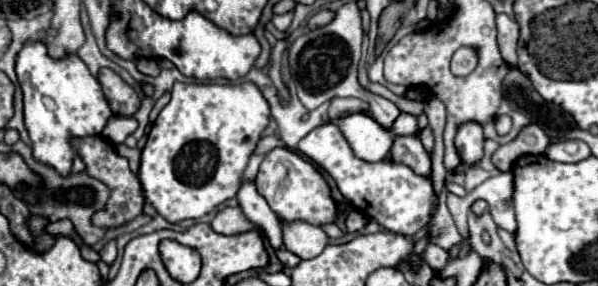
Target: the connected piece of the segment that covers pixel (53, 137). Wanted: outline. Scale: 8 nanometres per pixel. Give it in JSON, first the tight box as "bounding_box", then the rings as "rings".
{"bounding_box":[16,39,114,175],"rings":[[[32,39],[16,55],[16,75],[24,93],[24,125],[32,139],[34,157],[54,167],[60,175],[68,175],[74,159],[72,137],[100,135],[114,115],[104,99],[102,85],[90,75],[86,63],[76,53],[54,59],[48,55],[44,41]]]}

